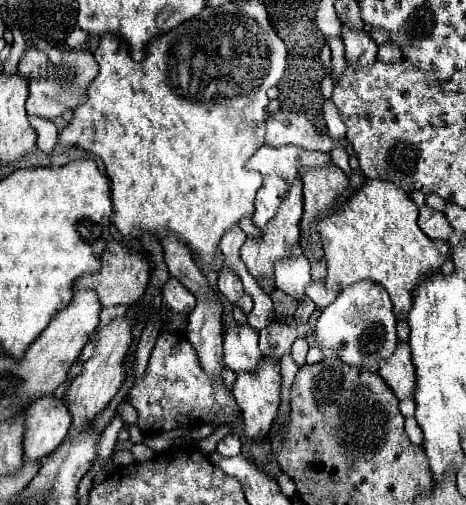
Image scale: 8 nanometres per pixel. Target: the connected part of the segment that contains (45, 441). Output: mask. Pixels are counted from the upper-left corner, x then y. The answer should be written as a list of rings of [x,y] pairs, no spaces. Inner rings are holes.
[[[52,395],[36,399],[26,411],[24,433],[24,457],[42,459],[48,457],[68,435],[72,417],[68,405]]]

